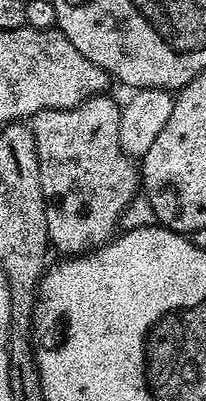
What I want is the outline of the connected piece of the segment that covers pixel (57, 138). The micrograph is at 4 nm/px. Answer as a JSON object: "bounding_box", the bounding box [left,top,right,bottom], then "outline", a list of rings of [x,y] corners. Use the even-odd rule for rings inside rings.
{"bounding_box":[30,95,142,255],"outline":[[[112,95],[91,97],[73,109],[43,109],[30,119],[41,172],[42,195],[45,196],[46,227],[49,242],[60,255],[79,255],[99,249],[117,236],[122,211],[142,185],[137,162],[127,157],[118,143],[121,106]]]}

